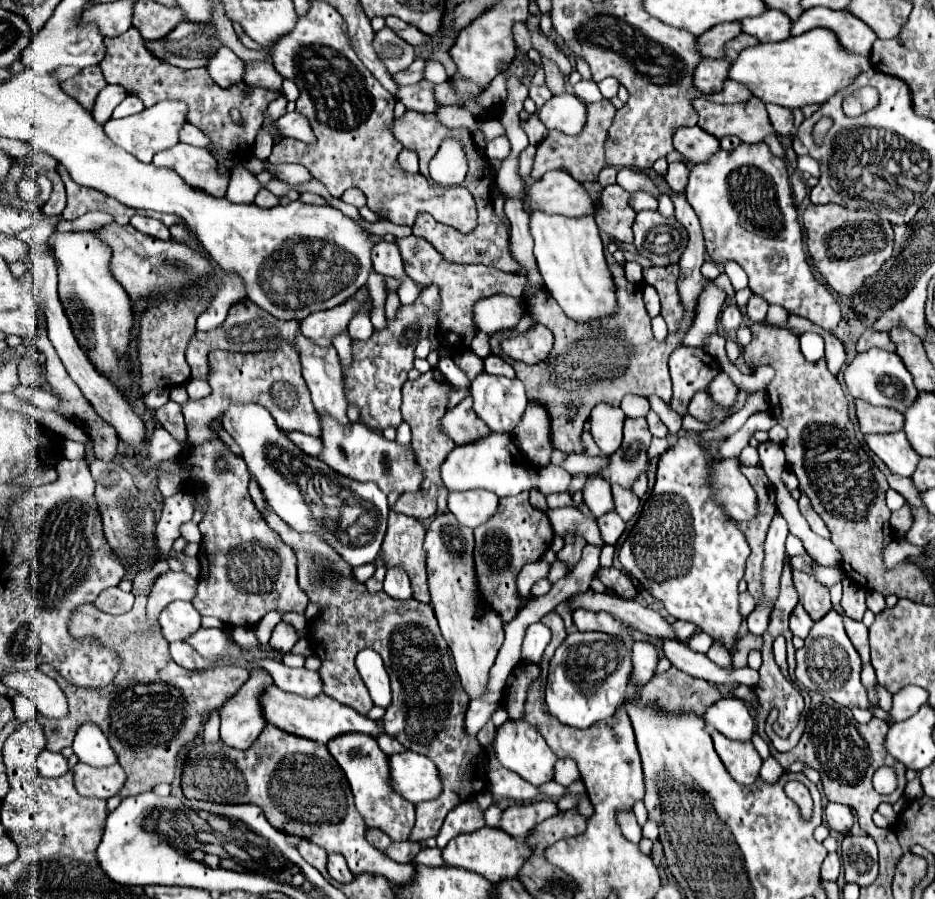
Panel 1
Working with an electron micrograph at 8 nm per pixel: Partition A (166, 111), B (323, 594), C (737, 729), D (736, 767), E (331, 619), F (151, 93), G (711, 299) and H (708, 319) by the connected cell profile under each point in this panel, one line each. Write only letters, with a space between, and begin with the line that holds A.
A
B E
C
D
F
G H

